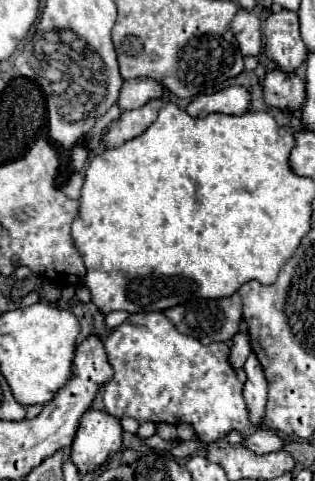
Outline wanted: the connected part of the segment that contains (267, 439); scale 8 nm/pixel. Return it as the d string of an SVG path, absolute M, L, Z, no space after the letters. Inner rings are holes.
M261 429L257 431L255 435L247 435L243 439L243 445L257 453L257 455L263 455L263 453L271 453L271 451L279 451L283 447L283 441L271 431L271 429Z

